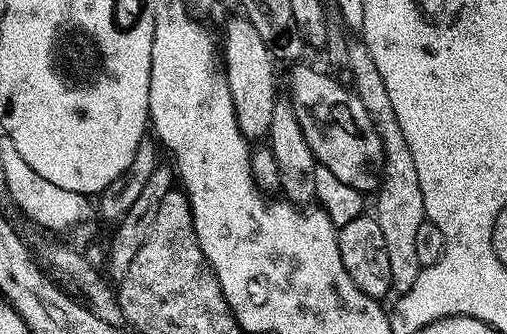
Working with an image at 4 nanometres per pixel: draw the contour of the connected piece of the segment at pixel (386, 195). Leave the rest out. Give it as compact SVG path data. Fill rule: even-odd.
M363 38L349 43L346 49L348 67L352 75L352 89L362 100L363 107L369 111L370 117L378 130L379 138L382 139L384 165L383 175L380 180L380 188L377 189L376 210L374 216L376 222L385 236L386 253L389 256L391 285L397 294L405 293L413 289L415 280L421 271L418 263L418 253L415 242L418 237L418 229L425 218L425 200L422 199L422 189L419 186L418 171L415 170L413 153L402 132L401 124L394 113L394 107L387 94L386 83L370 56L369 47Z

